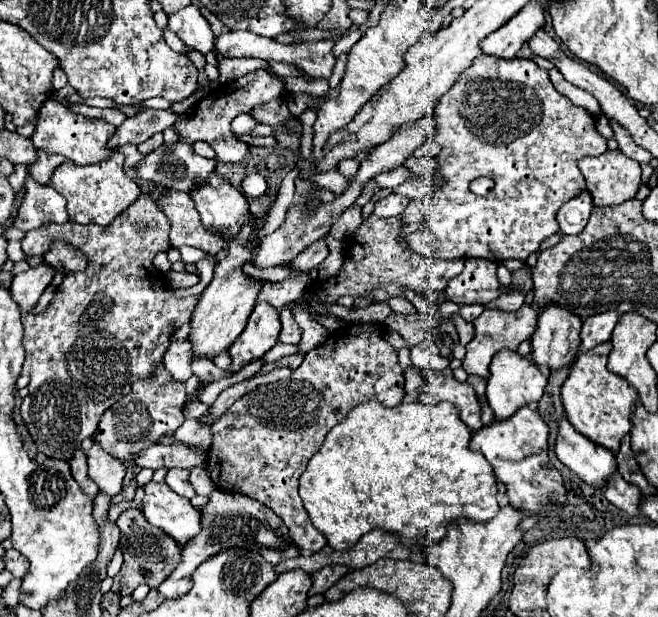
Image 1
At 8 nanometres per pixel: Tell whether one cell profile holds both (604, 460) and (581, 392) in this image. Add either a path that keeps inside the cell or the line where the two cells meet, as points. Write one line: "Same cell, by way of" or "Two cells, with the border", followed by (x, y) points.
Two cells, with the border (564, 416), (580, 434), (592, 440), (594, 444), (599, 444), (615, 453)

